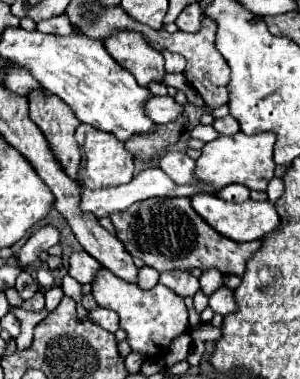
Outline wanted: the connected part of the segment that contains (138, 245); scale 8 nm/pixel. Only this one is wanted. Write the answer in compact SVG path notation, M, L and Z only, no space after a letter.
M152 197L112 213L110 219L116 227L116 237L124 243L126 251L160 273L170 269L192 271L192 267L198 267L204 271L216 267L222 273L242 275L246 261L260 247L260 241L236 243L218 235L202 217L198 217L198 213L194 213L188 197Z

